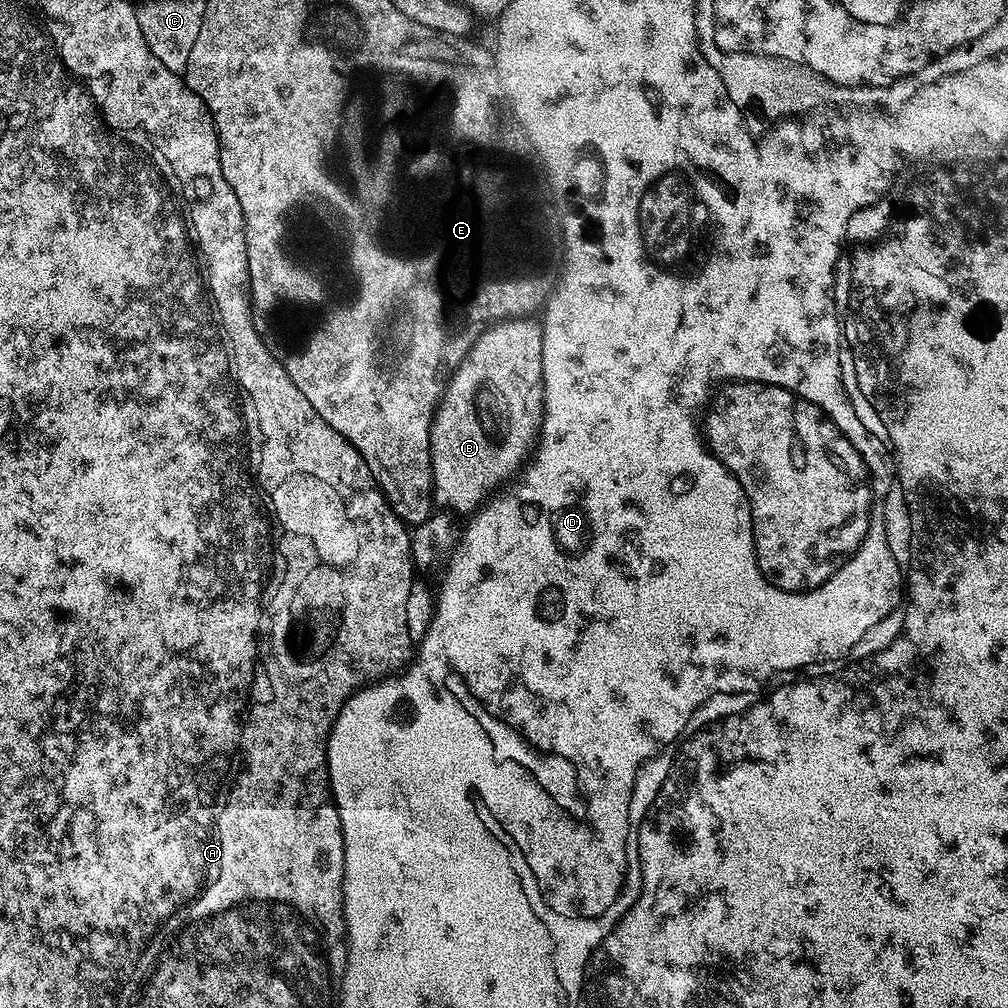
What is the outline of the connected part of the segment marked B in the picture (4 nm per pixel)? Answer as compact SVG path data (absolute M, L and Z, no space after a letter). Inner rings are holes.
M536 318L501 320L485 328L482 335L472 343L468 356L452 373L444 395L436 405L430 430L432 486L437 505L449 504L453 509L448 508L453 513L475 513L489 499L490 493L501 487L499 484L507 476L512 478L517 475L518 469L533 451L538 440L540 422L544 418L543 333L541 321Z

